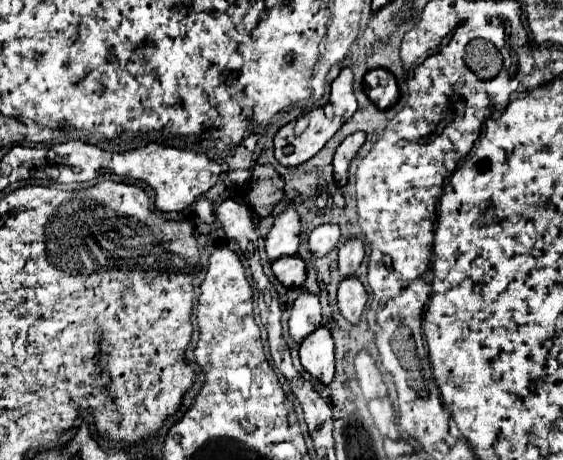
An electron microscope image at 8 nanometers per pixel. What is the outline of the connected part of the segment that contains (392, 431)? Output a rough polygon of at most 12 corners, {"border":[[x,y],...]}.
{"border":[[388,397],[372,399],[370,411],[384,437],[400,437]]}

